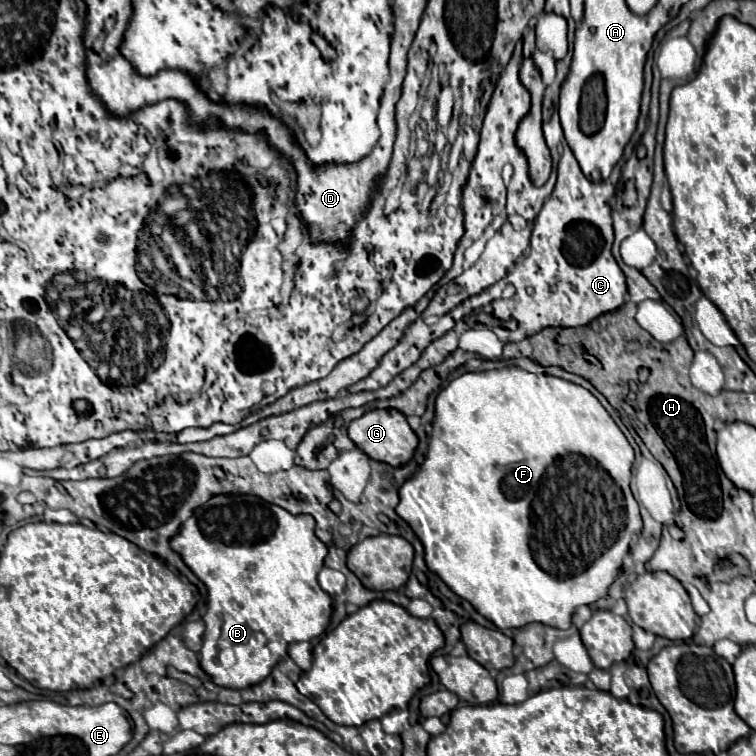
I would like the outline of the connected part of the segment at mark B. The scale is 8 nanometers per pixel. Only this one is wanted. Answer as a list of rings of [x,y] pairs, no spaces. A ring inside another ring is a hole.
[[[214,495],[210,497],[204,505],[196,507],[192,517],[186,519],[182,525],[180,525],[180,531],[170,537],[170,547],[182,557],[182,561],[194,571],[194,575],[206,585],[208,589],[208,611],[206,615],[202,617],[204,621],[204,637],[202,637],[202,649],[200,649],[200,667],[202,671],[212,679],[212,683],[220,685],[220,687],[228,687],[228,689],[246,689],[246,687],[252,687],[260,681],[264,681],[272,667],[280,661],[280,657],[286,655],[286,649],[290,643],[296,643],[296,641],[310,641],[314,637],[320,637],[326,627],[328,627],[328,621],[330,621],[330,613],[332,613],[332,597],[320,589],[318,585],[318,571],[322,569],[324,565],[324,557],[328,553],[326,545],[314,535],[314,517],[310,515],[292,515],[288,513],[286,509],[278,507],[278,505],[272,505],[272,503],[266,503],[258,497],[246,497],[246,495]]]

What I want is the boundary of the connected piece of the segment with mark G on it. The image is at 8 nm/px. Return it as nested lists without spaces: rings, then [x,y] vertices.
[[[374,409],[364,413],[360,419],[354,419],[348,425],[348,437],[356,443],[358,449],[362,449],[370,459],[388,463],[392,467],[400,467],[404,463],[410,461],[410,457],[414,455],[414,449],[418,445],[418,437],[416,433],[410,429],[410,425],[406,423],[406,417],[402,413],[398,413],[396,409]]]

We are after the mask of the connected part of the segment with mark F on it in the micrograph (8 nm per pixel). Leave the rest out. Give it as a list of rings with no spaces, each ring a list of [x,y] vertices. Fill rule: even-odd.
[[[520,367],[464,373],[450,381],[436,397],[428,457],[422,463],[420,471],[400,487],[400,503],[396,505],[396,513],[412,527],[412,531],[422,541],[428,569],[436,573],[458,597],[470,601],[474,609],[490,619],[498,629],[504,631],[518,625],[528,625],[532,621],[568,629],[572,625],[572,613],[578,605],[590,605],[608,593],[608,587],[618,577],[622,559],[628,553],[630,539],[642,531],[638,503],[630,493],[632,461],[634,451],[628,445],[624,433],[618,429],[600,401],[584,387],[544,373],[534,375]]]

